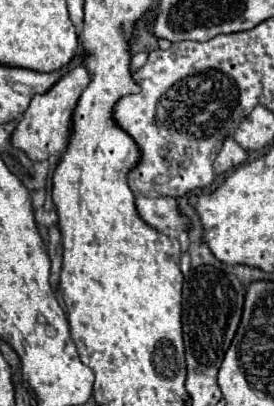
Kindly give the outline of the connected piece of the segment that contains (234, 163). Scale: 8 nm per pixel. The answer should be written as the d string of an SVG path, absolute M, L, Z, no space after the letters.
M228 137L214 161L214 169L216 173L224 173L242 165L244 161L246 161L246 151L234 141L234 137Z

